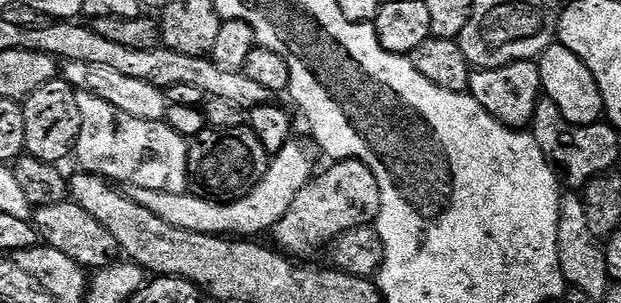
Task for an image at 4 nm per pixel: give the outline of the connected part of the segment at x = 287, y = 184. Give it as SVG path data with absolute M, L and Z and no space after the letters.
M293 141L271 156L268 171L262 177L262 181L258 181L256 188L241 199L217 201L203 194L200 196L192 195L193 193L158 193L158 189L137 187L128 187L126 194L134 201L138 201L142 209L150 209L154 217L162 217L162 221L176 226L177 229L225 237L260 237L263 231L264 234L271 232L276 223L282 221L282 213L290 209L294 197L302 193L304 186L313 177L311 153L299 141Z

